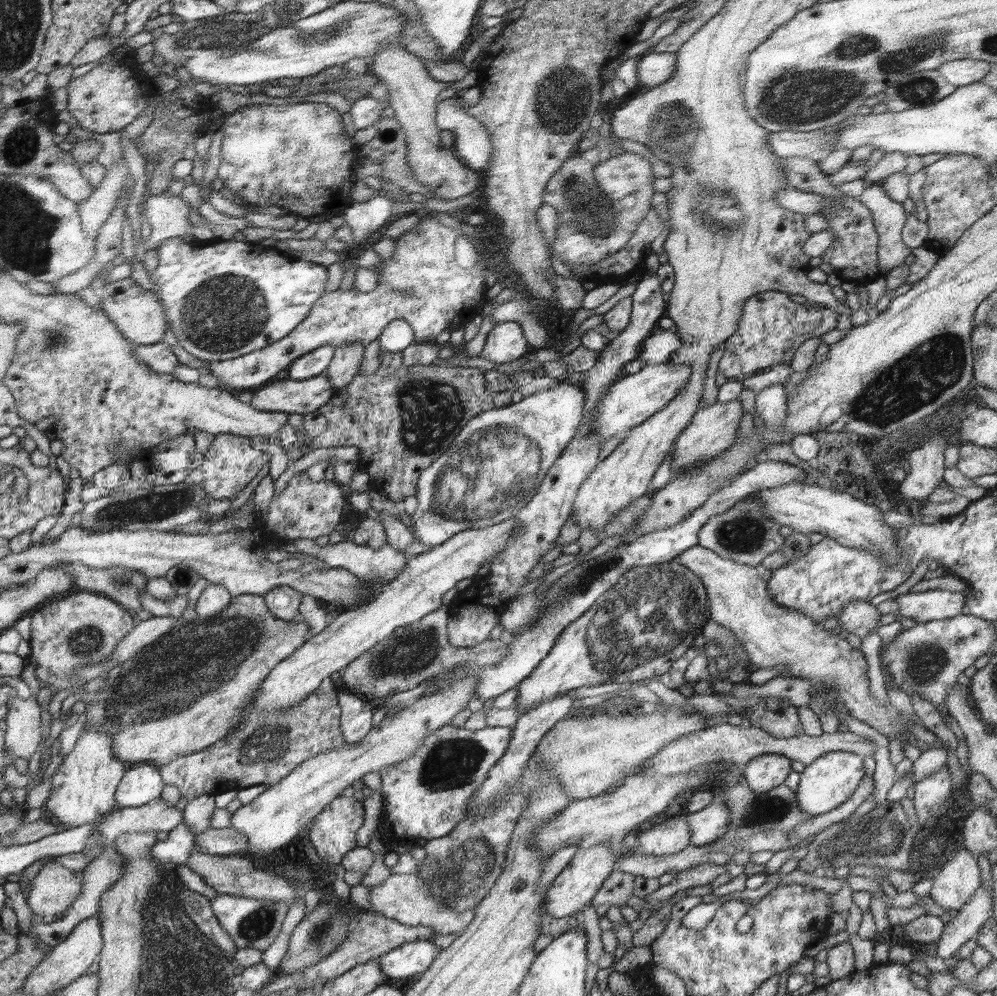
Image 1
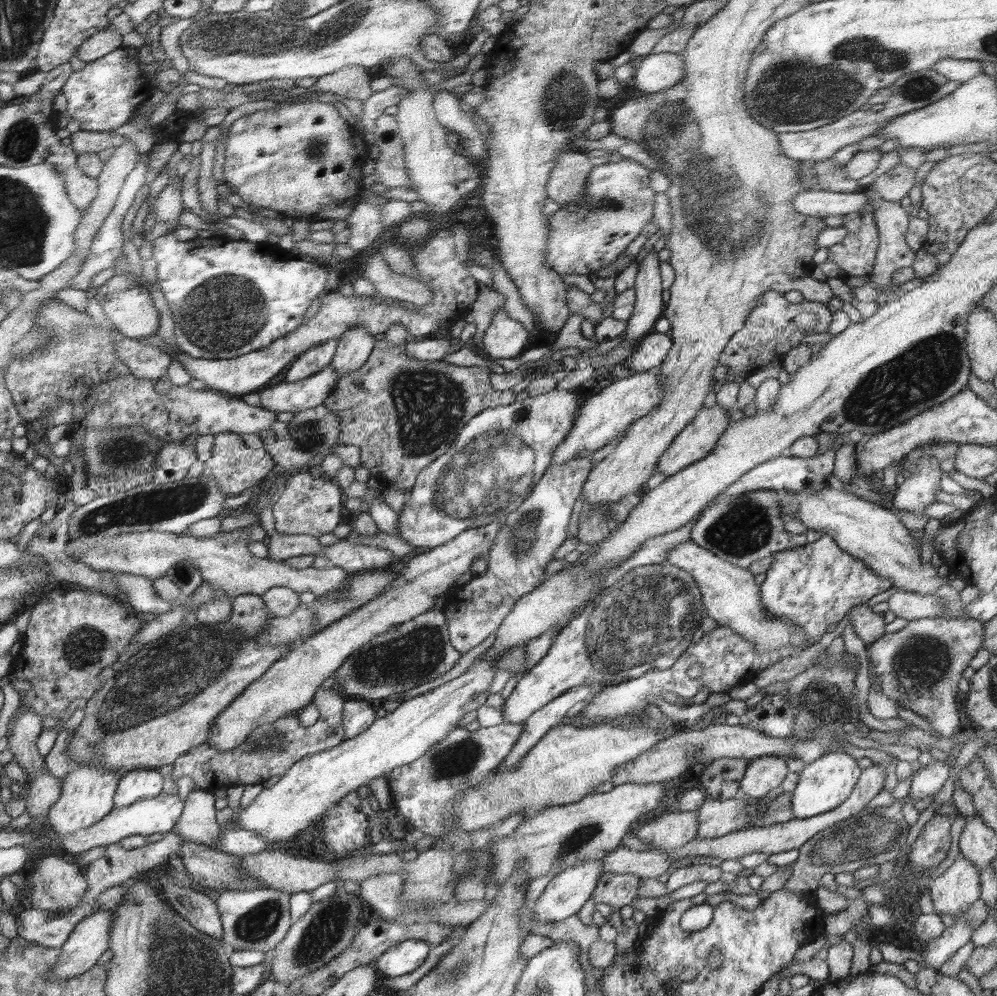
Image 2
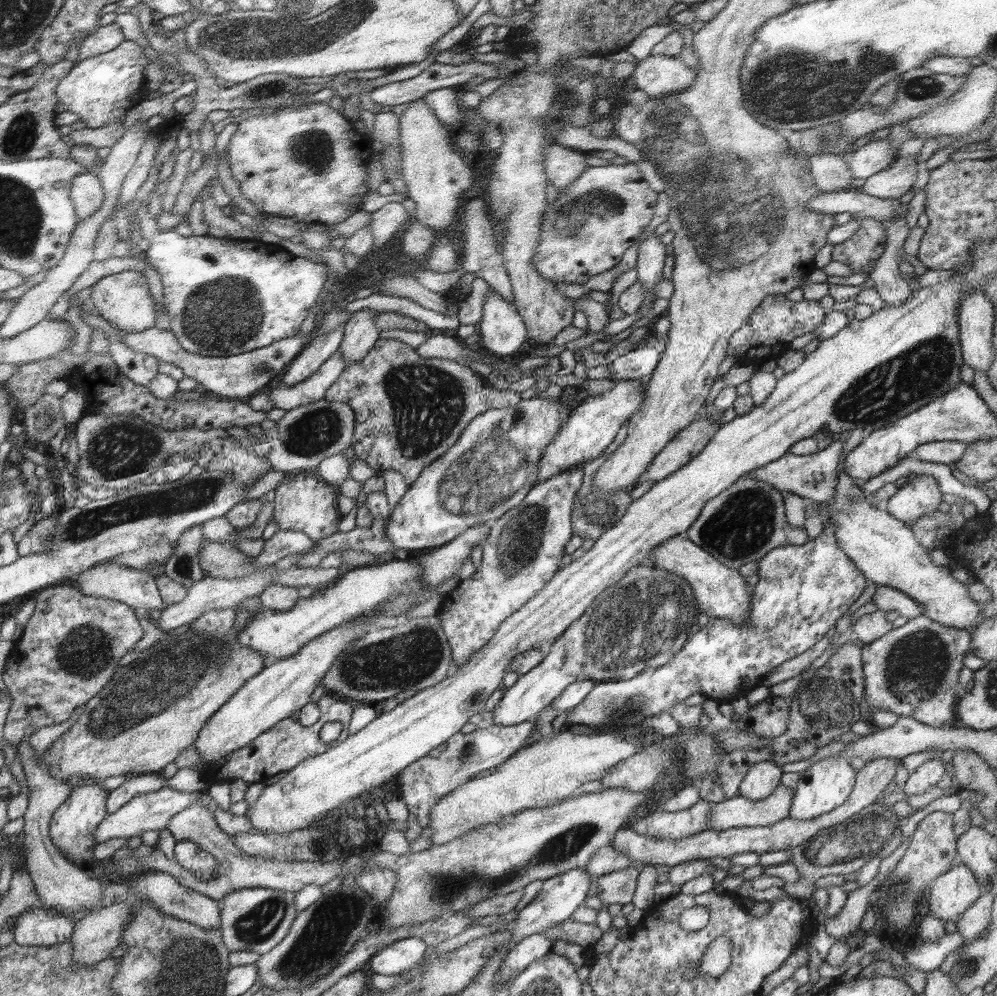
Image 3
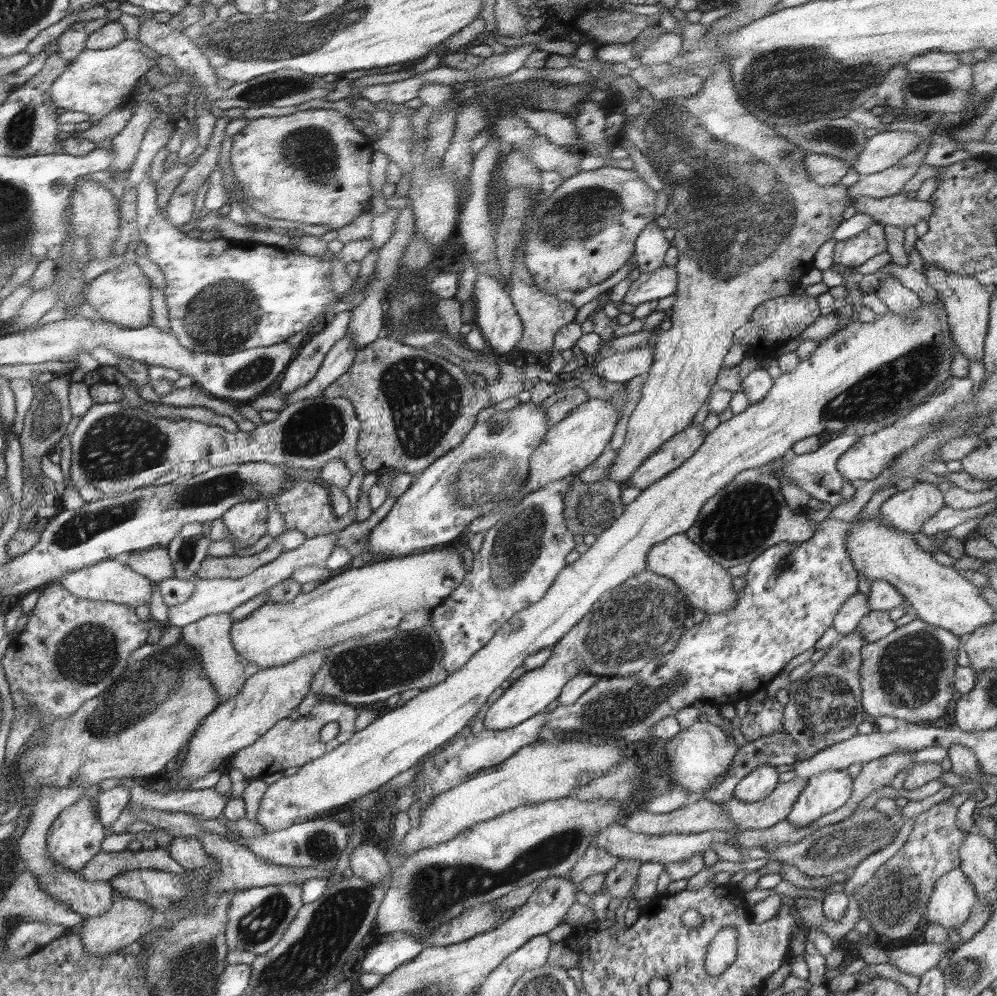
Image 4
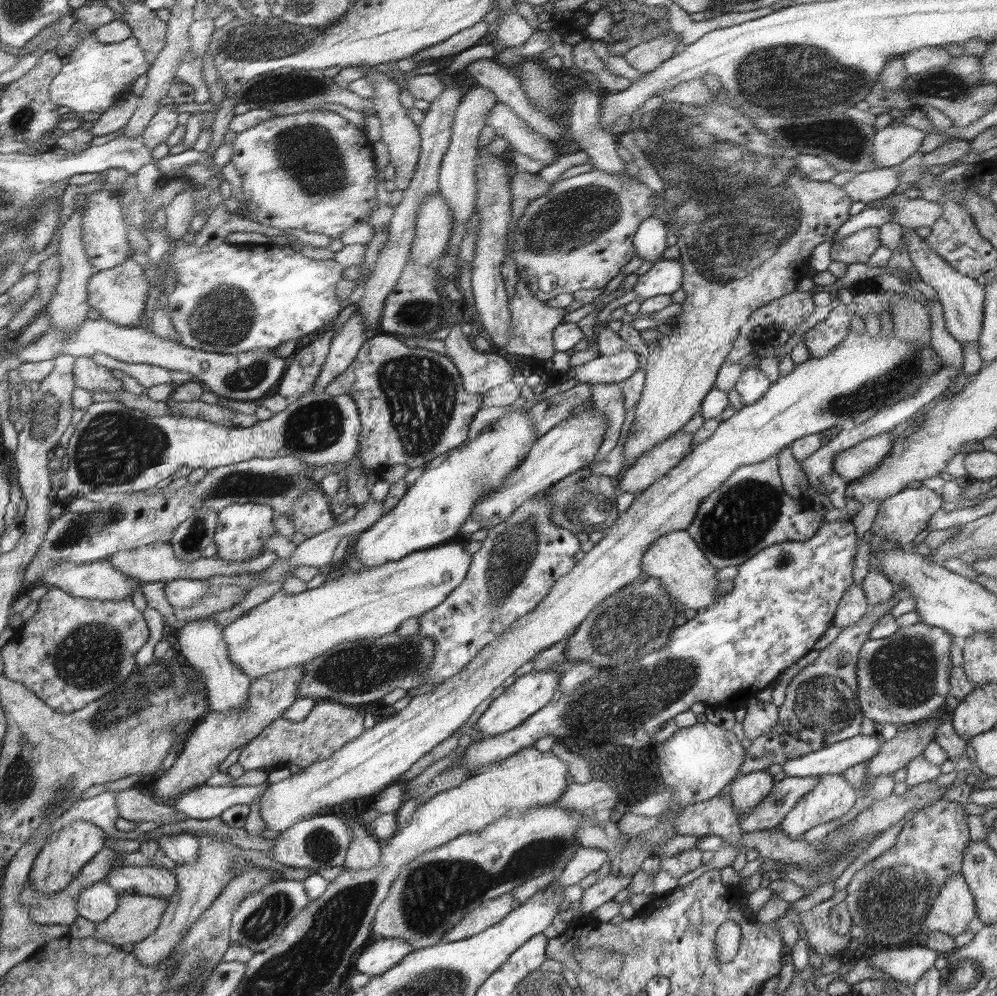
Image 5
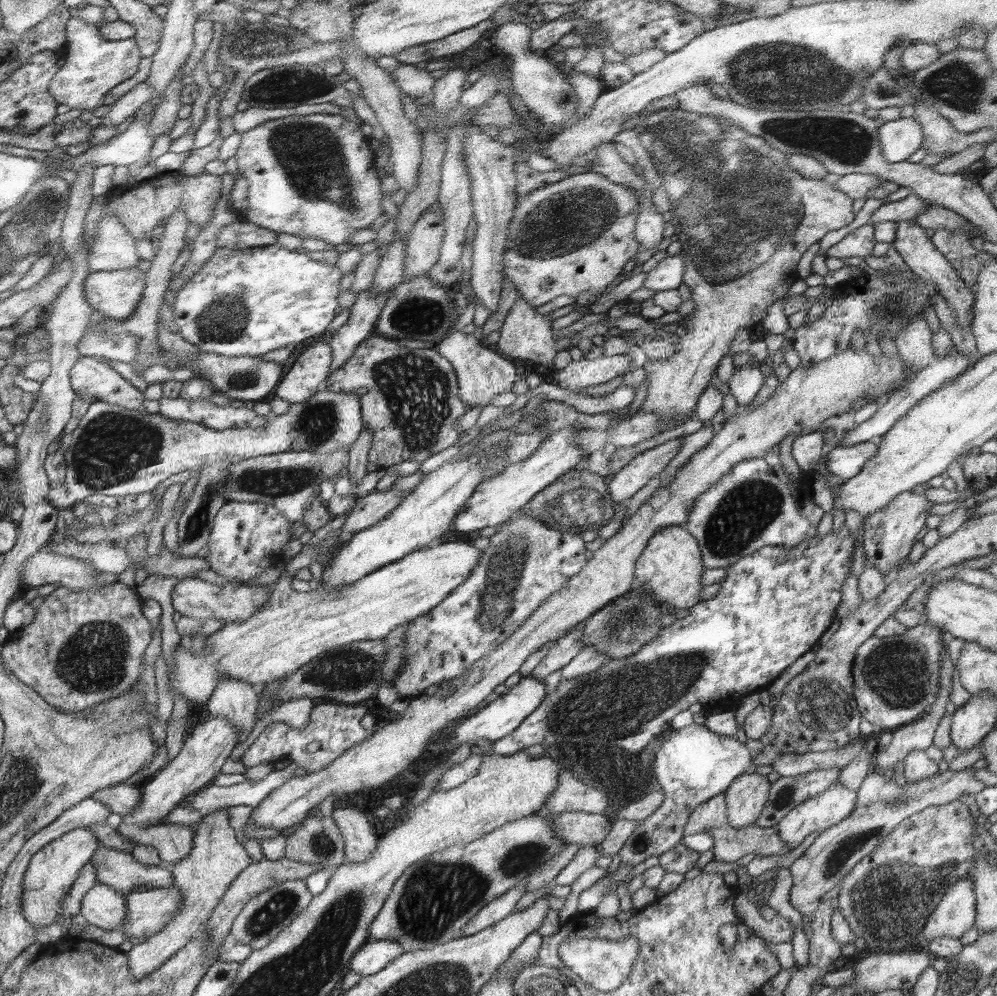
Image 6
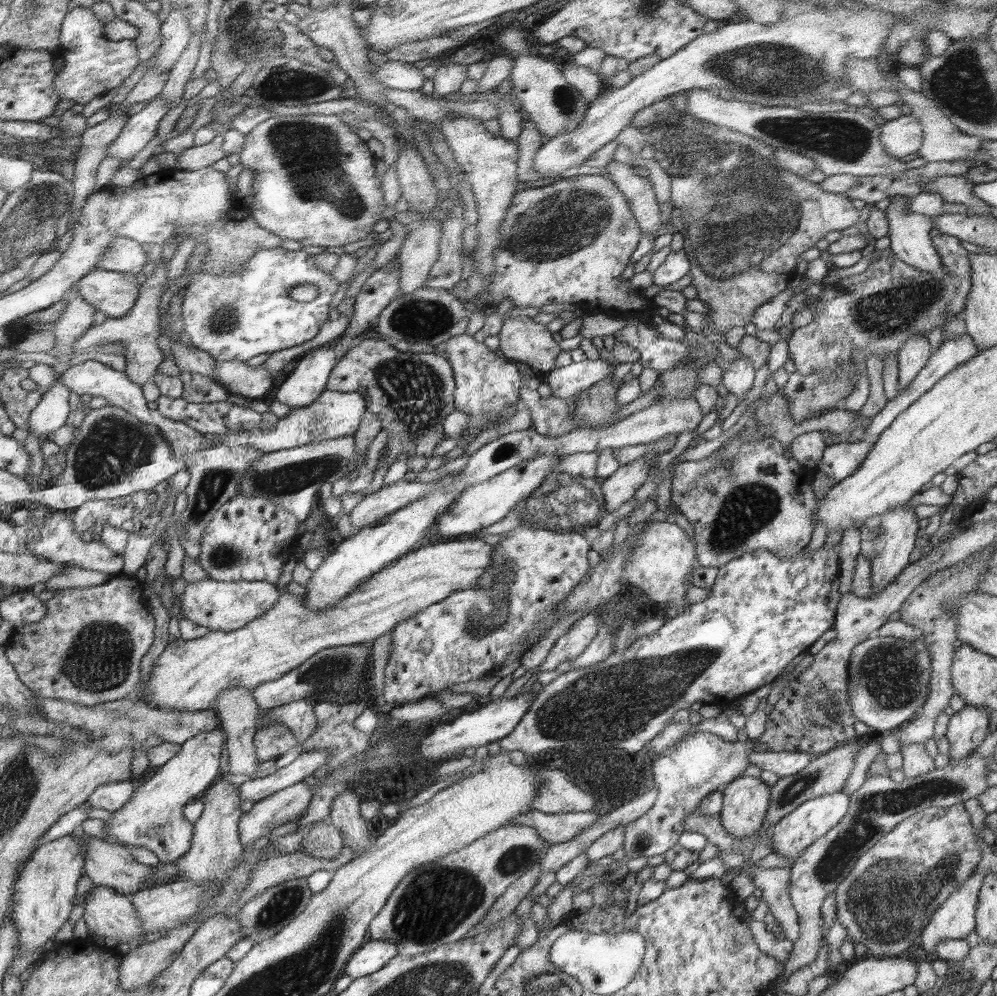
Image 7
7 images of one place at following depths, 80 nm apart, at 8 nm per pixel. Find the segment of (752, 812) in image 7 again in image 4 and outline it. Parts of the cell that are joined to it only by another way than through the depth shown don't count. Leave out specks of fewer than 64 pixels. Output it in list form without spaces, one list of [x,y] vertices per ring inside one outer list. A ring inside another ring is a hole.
[[[770,765],[755,768],[735,786],[733,796],[744,802],[758,802],[768,797],[779,785],[780,773]]]

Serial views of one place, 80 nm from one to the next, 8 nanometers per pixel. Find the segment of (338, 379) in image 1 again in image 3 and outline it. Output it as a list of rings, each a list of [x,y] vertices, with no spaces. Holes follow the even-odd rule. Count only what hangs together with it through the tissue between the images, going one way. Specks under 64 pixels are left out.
[[[363,308],[353,312],[343,324],[343,339],[338,352],[347,360],[347,364],[366,357],[375,342],[380,339],[381,330],[375,320],[377,312]]]

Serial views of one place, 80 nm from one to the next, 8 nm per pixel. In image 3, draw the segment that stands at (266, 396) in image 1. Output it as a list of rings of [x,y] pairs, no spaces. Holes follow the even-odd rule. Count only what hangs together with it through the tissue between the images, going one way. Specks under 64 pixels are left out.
[[[336,351],[312,376],[294,386],[274,388],[268,396],[276,408],[290,410],[325,398],[325,392],[346,368],[347,360]]]

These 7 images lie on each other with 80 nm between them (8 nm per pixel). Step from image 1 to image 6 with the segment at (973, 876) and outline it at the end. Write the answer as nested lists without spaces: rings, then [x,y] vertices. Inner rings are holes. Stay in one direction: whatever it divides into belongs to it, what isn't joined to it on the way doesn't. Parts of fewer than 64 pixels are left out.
[[[963,877],[945,890],[942,900],[931,912],[921,934],[928,943],[939,937],[961,939],[975,926],[975,908],[973,882]]]

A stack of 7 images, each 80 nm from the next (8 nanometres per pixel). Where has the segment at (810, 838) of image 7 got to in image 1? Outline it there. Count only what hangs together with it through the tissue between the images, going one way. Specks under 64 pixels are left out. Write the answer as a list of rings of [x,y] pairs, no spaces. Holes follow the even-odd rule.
[[[830,752],[805,765],[800,773],[798,789],[795,791],[799,809],[808,816],[818,816],[837,809],[859,788],[865,775],[863,757],[851,752]]]

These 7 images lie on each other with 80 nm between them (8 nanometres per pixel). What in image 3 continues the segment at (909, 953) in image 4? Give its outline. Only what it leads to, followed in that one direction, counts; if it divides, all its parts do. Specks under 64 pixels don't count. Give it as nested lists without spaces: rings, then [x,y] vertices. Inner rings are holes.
[[[945,933],[944,937],[932,944],[922,944],[904,950],[904,958],[910,964],[910,969],[930,973],[940,969],[946,961],[946,956],[962,946],[964,946],[964,939],[960,933]]]

